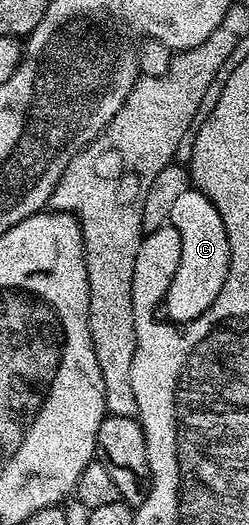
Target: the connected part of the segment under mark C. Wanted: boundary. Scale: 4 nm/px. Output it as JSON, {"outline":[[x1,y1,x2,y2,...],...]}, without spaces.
{"outline":[[188,188,177,198,168,220,169,226,179,233,182,253,179,254,179,267,175,270,162,305,164,313,167,313,165,316,171,322,183,325,196,320,217,300,229,276,232,250,221,214,214,208,213,202,196,188]]}

